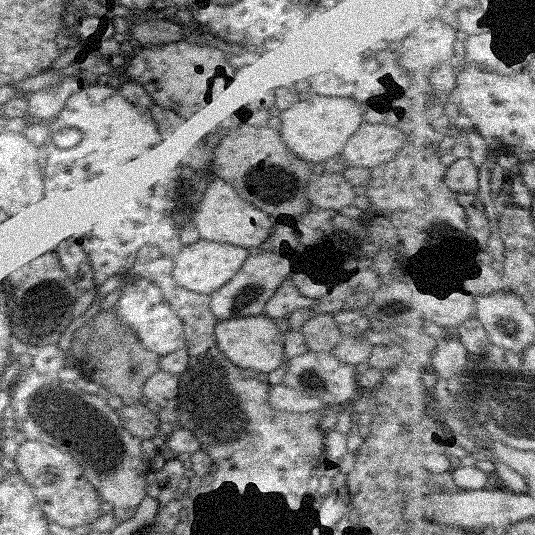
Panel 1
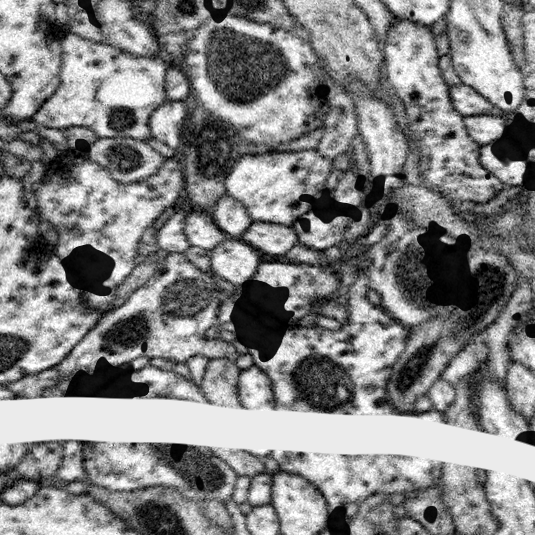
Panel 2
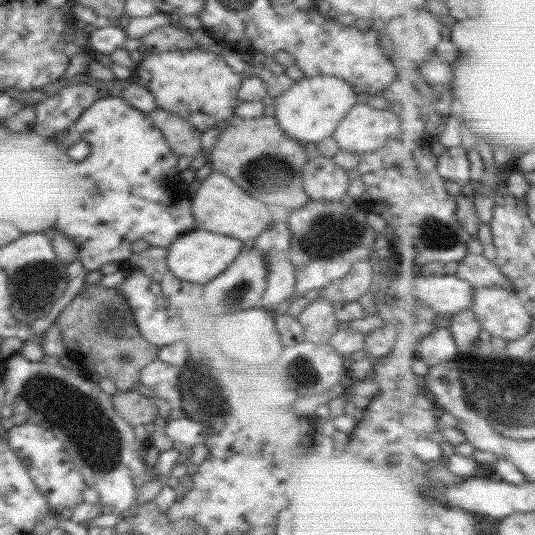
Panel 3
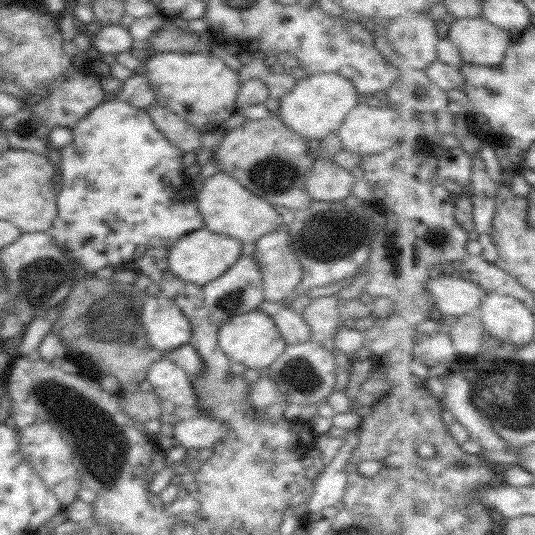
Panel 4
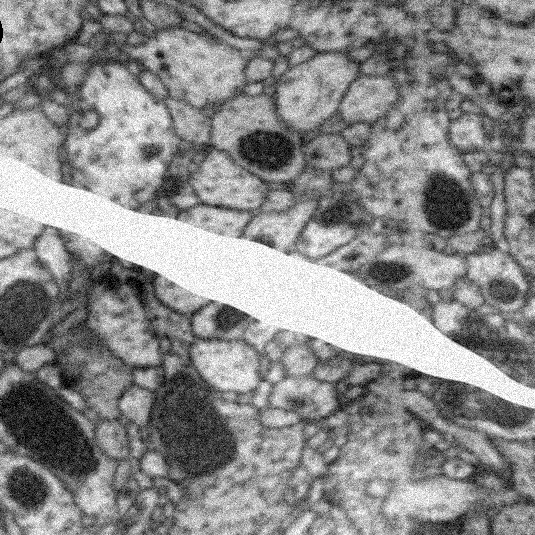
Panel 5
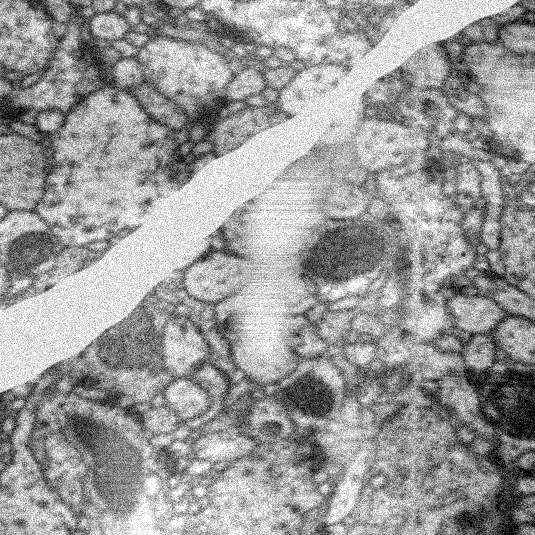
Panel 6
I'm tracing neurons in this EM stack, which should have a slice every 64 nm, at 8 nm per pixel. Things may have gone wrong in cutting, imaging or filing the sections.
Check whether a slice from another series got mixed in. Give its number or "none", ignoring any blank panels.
2

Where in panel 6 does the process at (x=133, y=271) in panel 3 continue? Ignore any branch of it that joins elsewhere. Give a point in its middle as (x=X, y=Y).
(x=184, y=350)

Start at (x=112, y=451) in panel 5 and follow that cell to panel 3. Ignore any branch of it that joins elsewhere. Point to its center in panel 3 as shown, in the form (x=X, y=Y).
(x=133, y=406)

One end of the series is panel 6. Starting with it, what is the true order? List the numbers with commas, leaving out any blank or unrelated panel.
6, 4, 3, 1, 5

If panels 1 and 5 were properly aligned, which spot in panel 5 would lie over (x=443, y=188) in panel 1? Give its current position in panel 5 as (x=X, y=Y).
(x=447, y=147)

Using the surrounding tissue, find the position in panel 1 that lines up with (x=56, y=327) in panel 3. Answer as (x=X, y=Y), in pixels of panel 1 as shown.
(x=68, y=344)

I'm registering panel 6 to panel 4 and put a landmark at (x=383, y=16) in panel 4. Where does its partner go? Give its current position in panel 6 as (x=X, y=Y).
(x=376, y=6)

